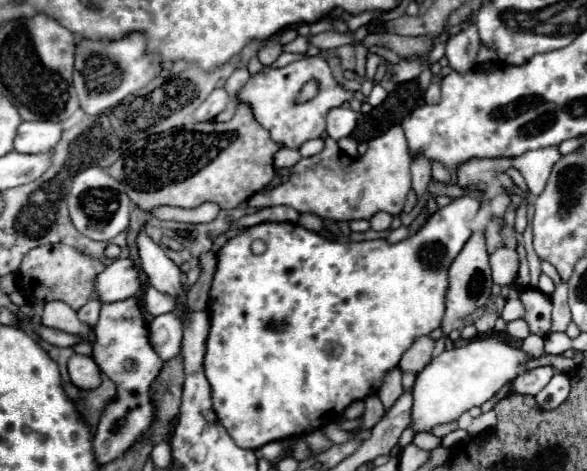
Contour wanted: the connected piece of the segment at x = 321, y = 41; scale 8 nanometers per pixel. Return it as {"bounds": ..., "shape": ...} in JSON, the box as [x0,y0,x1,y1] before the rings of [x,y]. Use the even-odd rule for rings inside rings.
{"bounds":[310,31,352,49],"shape":[[[326,31],[326,33],[320,33],[320,35],[312,35],[310,37],[310,43],[318,49],[336,49],[340,45],[346,45],[346,43],[352,43],[352,35],[342,35],[342,33],[336,33],[336,31]]]}

